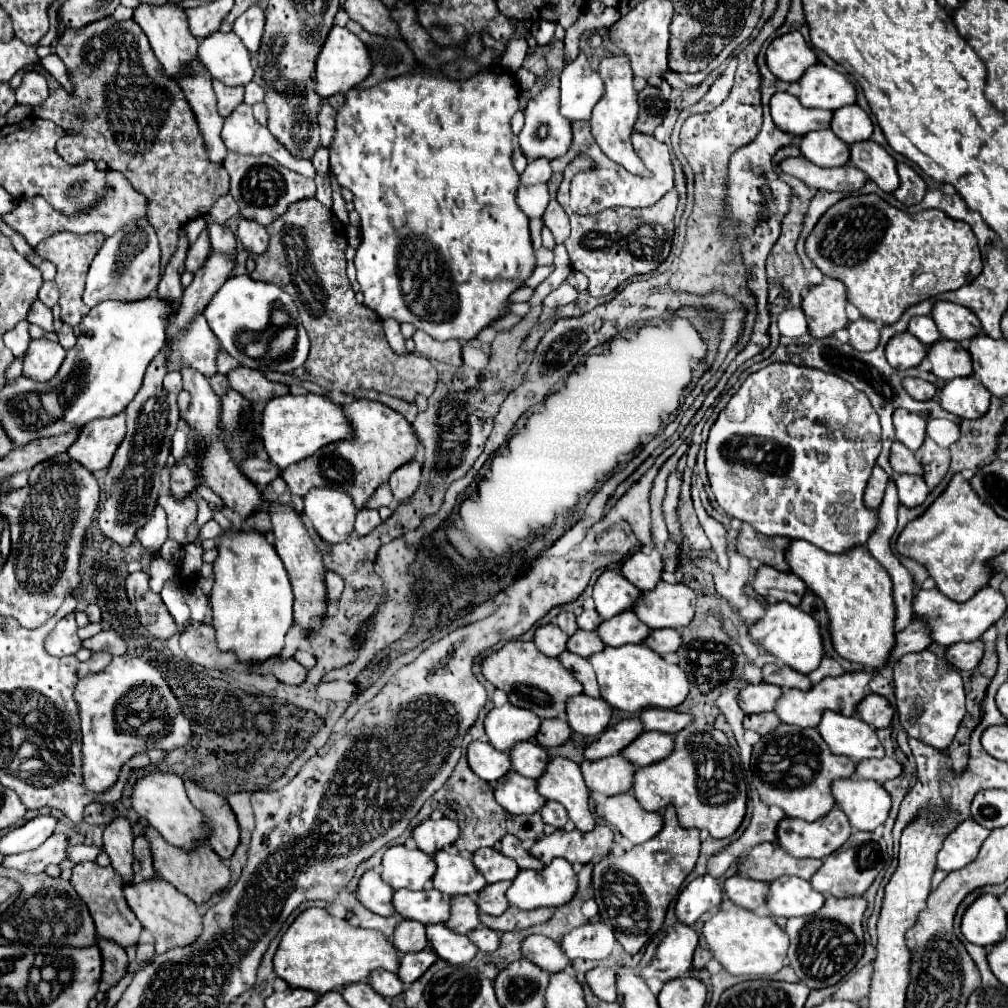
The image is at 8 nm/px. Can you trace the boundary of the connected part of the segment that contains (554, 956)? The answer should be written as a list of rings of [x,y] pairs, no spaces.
[[[536,934],[524,938],[522,958],[534,962],[536,966],[542,966],[542,970],[546,972],[560,972],[566,966],[570,966],[570,960],[554,940]]]

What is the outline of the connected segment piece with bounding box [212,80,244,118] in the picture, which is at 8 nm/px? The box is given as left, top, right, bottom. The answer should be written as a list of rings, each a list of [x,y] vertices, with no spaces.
[[[218,80],[212,82],[214,84],[214,92],[218,98],[218,114],[222,118],[226,118],[242,100],[244,100],[244,88],[242,86],[226,86]]]

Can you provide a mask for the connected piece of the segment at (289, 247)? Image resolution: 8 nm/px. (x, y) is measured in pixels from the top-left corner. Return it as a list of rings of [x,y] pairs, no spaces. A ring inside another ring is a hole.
[[[306,198],[306,202],[290,206],[266,230],[270,234],[266,254],[248,254],[256,262],[256,270],[250,276],[272,282],[294,298],[310,338],[308,360],[298,370],[292,370],[292,376],[326,390],[356,392],[358,388],[366,388],[408,402],[414,402],[416,394],[430,396],[434,392],[438,374],[432,362],[416,352],[412,356],[394,354],[386,342],[382,318],[356,302],[346,276],[346,228],[330,208],[322,206],[316,198]]]

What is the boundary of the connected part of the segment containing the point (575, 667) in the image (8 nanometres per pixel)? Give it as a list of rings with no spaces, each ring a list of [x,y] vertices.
[[[564,650],[560,656],[558,656],[560,664],[570,670],[574,674],[574,678],[584,686],[584,694],[588,696],[594,696],[598,698],[600,692],[598,692],[598,684],[596,684],[596,674],[592,670],[592,664],[588,662],[588,658],[582,658],[582,656],[576,656],[576,654],[570,654],[568,650]]]

